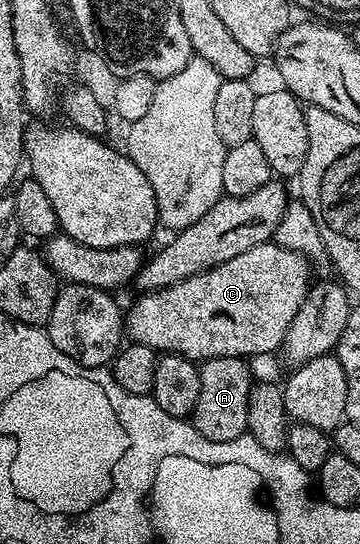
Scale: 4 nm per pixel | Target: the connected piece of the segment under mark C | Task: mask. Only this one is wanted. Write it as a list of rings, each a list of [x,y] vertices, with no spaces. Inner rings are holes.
[[[272,242],[251,246],[251,250],[243,250],[239,258],[231,258],[211,270],[180,280],[170,288],[159,288],[156,292],[138,295],[138,300],[127,308],[127,315],[123,320],[128,339],[134,344],[151,346],[158,354],[186,356],[194,362],[224,356],[250,358],[249,356],[265,356],[276,348],[278,351],[284,345],[287,330],[309,293],[309,268],[311,269],[310,261],[300,252],[280,248]]]

